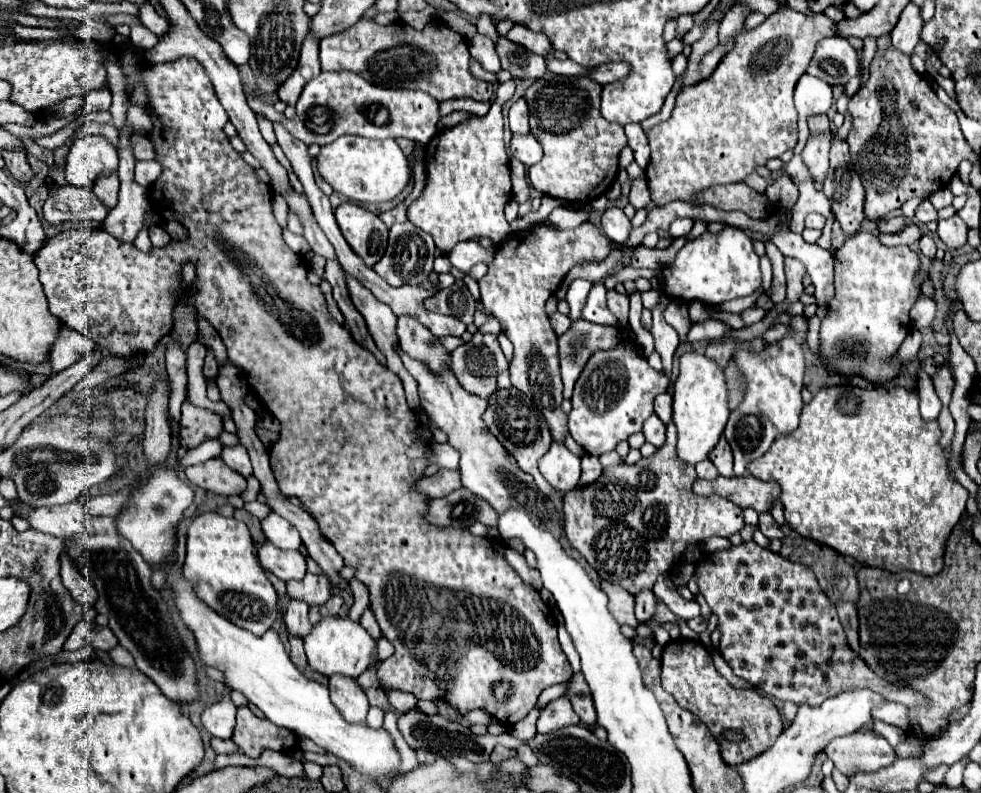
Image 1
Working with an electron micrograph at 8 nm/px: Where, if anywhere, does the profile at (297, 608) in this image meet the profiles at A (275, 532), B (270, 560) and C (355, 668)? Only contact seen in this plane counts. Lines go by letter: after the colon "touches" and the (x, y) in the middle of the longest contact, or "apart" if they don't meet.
A: apart
B: apart
C: touches (308, 632)

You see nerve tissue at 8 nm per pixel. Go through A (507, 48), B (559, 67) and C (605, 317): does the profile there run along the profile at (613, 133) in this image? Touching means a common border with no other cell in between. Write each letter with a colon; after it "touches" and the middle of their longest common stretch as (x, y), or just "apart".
A: touches (541, 77)
B: touches (567, 75)
C: apart

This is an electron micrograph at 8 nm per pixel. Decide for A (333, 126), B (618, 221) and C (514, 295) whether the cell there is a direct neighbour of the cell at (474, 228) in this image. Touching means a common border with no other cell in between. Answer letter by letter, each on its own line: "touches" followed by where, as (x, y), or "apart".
A: touches (432, 137)
B: apart
C: touches (504, 240)

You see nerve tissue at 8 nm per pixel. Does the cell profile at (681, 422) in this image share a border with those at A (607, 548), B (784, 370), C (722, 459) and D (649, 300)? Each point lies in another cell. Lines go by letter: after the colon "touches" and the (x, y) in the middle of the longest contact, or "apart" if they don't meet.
A: touches (676, 446)
B: touches (726, 423)
C: touches (713, 447)
D: apart

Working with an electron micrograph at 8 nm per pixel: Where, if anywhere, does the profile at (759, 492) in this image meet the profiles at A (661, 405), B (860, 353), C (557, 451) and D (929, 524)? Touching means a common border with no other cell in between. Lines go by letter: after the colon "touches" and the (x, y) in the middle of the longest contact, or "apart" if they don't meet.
A: apart
B: apart
C: apart
D: touches (768, 480)

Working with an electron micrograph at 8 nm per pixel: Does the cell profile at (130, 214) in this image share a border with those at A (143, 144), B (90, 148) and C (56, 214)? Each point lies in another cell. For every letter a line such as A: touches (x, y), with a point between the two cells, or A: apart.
A: touches (132, 147)
B: touches (117, 159)
C: touches (107, 215)

